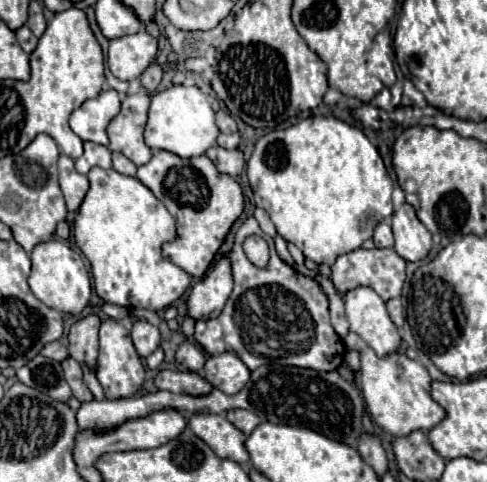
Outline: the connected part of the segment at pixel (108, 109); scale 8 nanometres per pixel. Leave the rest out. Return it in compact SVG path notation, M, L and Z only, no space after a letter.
M104 90L100 96L86 100L70 114L70 128L82 138L96 144L108 144L106 126L120 112L120 98L116 90Z

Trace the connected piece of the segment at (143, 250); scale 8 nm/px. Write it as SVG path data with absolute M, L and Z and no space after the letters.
M94 166L88 172L88 180L90 190L82 200L74 218L74 240L92 266L92 278L98 296L104 302L126 308L146 308L146 310L168 308L186 292L186 288L192 282L192 278L186 272L182 272L182 268L170 264L160 250L164 242L176 238L174 218L170 216L170 212L166 212L166 206L138 178L124 176L112 168L104 170Z

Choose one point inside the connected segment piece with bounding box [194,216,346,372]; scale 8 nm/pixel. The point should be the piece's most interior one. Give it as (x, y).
(275, 315)

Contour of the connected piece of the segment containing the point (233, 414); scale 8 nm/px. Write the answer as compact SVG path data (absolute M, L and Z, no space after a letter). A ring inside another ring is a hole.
M230 410L226 414L228 422L234 424L238 430L242 430L246 436L260 424L260 418L254 416L254 412L246 412L246 410Z

